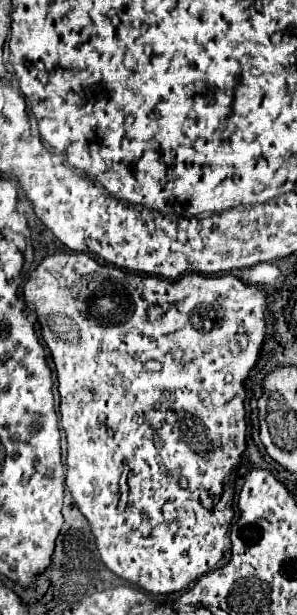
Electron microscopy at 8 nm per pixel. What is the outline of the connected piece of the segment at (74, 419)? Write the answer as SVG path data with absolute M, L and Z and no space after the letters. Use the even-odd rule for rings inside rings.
M57 253L45 257L39 267L31 273L29 281L23 287L25 301L29 309L39 315L43 339L51 351L53 363L57 367L57 381L59 381L59 395L61 395L61 427L67 435L67 489L73 495L73 501L81 509L81 513L89 519L91 531L97 541L97 549L101 561L119 577L143 587L151 593L175 593L189 587L197 577L215 569L221 561L225 551L225 539L229 533L229 523L233 519L233 509L227 505L225 511L205 509L199 499L199 487L207 487L211 495L217 499L223 493L223 477L231 473L239 465L239 457L245 451L245 389L243 381L249 377L249 371L257 363L259 349L265 337L265 293L263 287L249 287L241 283L233 275L219 275L219 277L205 277L197 273L183 275L177 281L165 281L157 276L139 275L139 273L125 273L111 265L101 265L93 257L85 253ZM151 307L161 307L161 315L157 319L149 317ZM193 313L199 313L199 319L205 327L197 327L193 323ZM121 463L129 465L129 501L125 513L117 513L119 501L119 477L121 477Z

